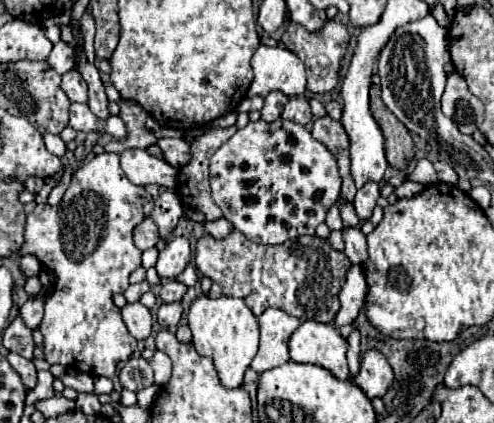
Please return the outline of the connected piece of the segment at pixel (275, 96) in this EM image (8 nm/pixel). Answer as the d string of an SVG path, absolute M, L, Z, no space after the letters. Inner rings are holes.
M271 91L271 93L265 97L265 105L263 105L263 109L261 109L261 119L267 121L267 123L279 119L279 117L281 117L281 111L283 111L283 107L285 107L287 101L289 101L289 97L287 97L285 93L281 93L281 91Z

